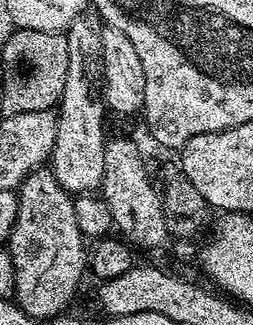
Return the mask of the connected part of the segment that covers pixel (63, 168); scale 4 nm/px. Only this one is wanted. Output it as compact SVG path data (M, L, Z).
M84 18L78 19L66 29L70 62L66 70L64 95L60 97L58 105L56 145L50 157L50 171L56 175L60 185L73 194L95 193L102 182L106 162L106 105L102 91L102 65L94 47L98 40L98 32L86 21Z

